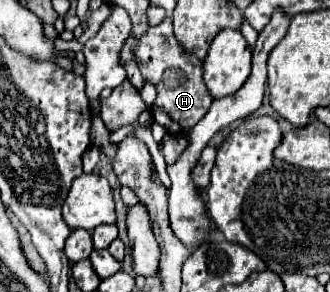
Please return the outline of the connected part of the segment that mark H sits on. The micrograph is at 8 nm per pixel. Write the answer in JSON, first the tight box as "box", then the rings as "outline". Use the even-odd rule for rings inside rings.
{"box":[136,17,212,135],"outline":[[[166,17],[160,25],[150,27],[148,33],[138,41],[136,61],[146,81],[154,83],[158,89],[158,97],[152,105],[152,117],[158,125],[174,135],[188,133],[208,111],[212,97],[202,79],[202,61],[198,57],[186,55],[178,45],[172,33],[172,21]]]}

